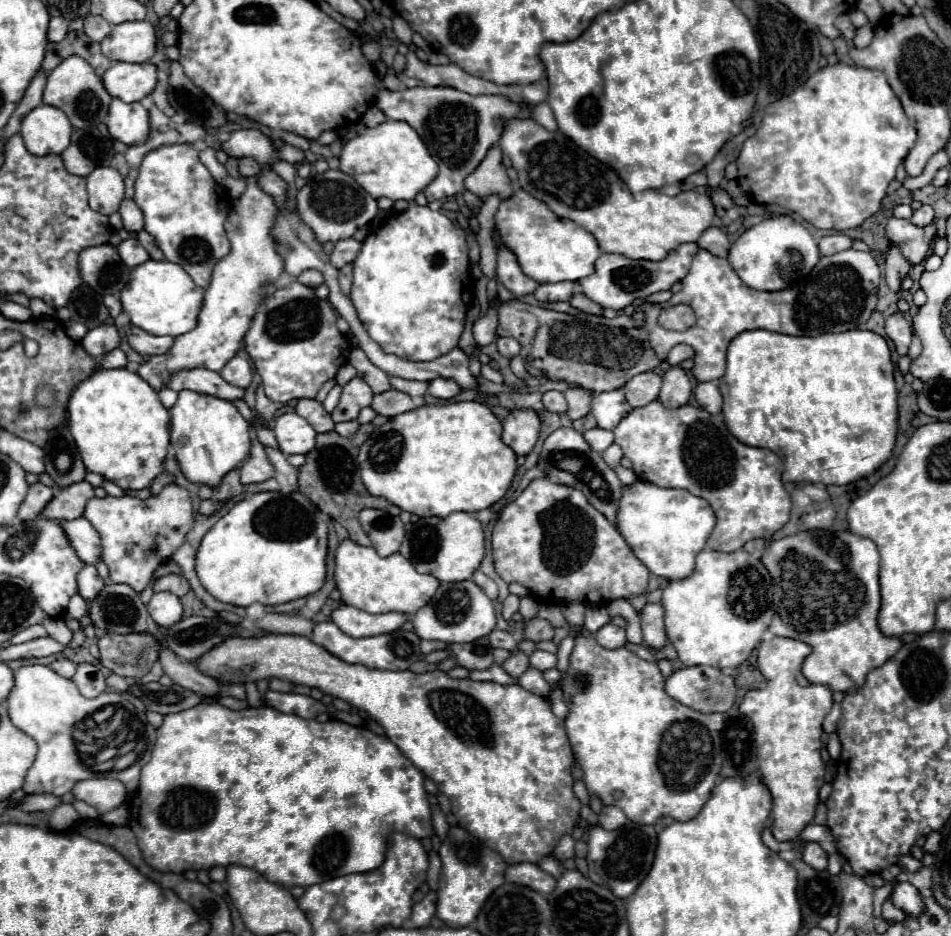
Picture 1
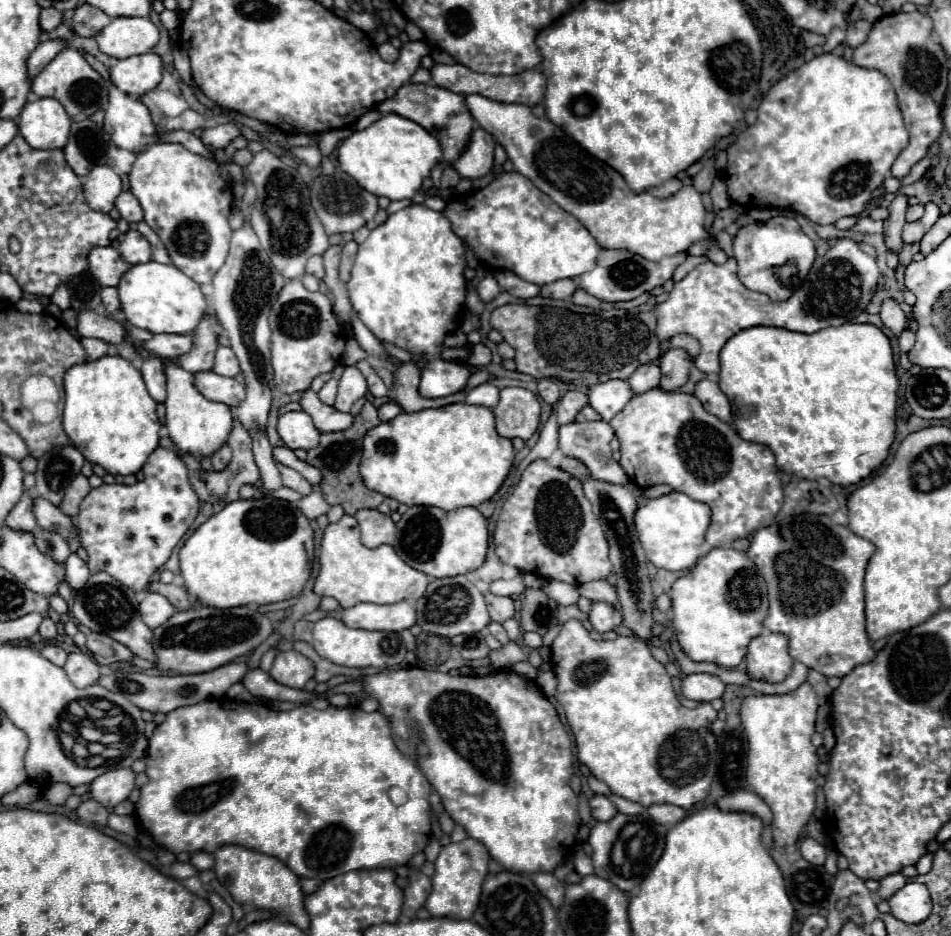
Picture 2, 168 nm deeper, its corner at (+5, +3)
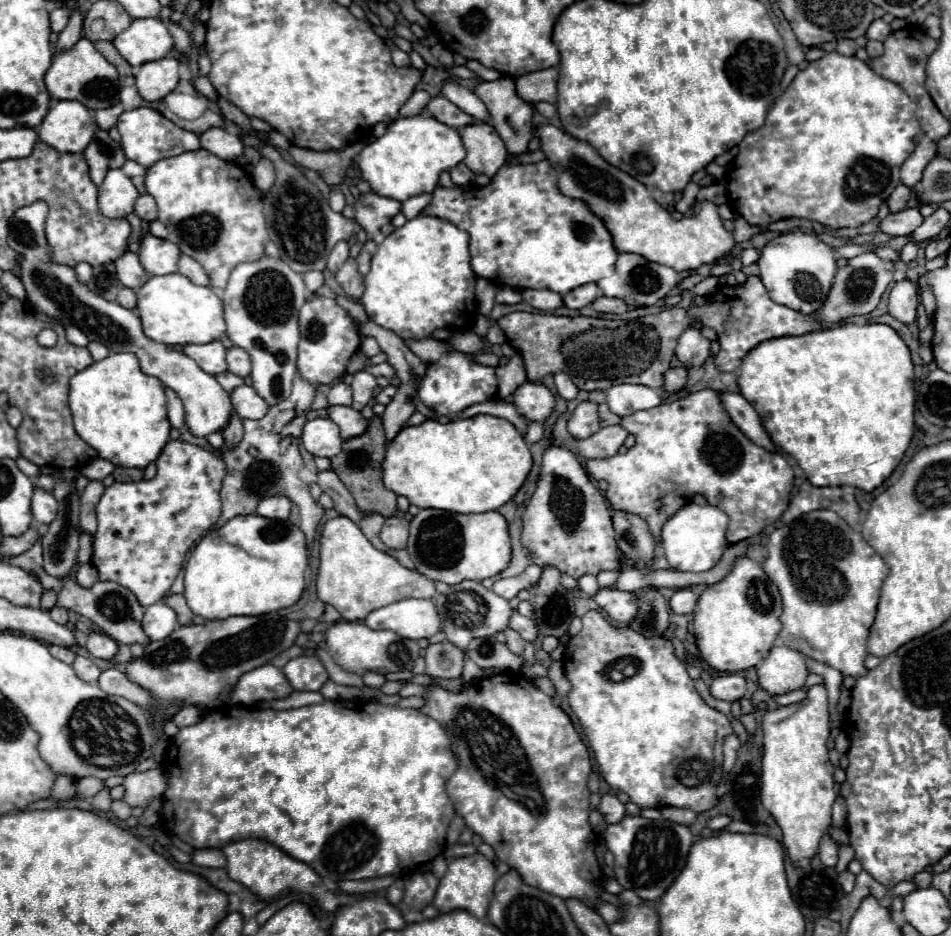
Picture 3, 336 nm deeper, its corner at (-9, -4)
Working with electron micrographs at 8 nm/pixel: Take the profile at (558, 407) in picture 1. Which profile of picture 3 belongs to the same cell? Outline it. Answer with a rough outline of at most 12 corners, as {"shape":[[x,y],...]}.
{"shape":[[565,372],[555,374],[557,392],[573,400],[579,388]]}

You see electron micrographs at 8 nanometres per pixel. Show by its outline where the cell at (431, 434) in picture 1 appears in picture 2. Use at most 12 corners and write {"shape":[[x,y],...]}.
{"shape":[[489,407],[369,429],[359,473],[407,507],[479,507],[515,449]]}

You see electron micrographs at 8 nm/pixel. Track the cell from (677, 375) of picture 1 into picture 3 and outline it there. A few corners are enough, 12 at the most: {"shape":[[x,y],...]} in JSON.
{"shape":[[689,326],[677,340],[683,366],[709,358],[709,340]]}

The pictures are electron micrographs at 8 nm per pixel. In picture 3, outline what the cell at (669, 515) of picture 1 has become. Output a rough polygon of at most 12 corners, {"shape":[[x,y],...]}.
{"shape":[[685,504],[661,532],[671,568],[711,570],[727,514]]}

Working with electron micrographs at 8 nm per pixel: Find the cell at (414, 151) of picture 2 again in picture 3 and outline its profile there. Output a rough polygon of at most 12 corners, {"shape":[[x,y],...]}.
{"shape":[[397,118],[359,154],[379,196],[433,192],[465,158],[455,128]]}

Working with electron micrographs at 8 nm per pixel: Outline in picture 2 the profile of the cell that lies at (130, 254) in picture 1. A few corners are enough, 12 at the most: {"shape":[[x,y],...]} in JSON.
{"shape":[[127,231],[119,253],[129,265],[147,263],[151,245]]}

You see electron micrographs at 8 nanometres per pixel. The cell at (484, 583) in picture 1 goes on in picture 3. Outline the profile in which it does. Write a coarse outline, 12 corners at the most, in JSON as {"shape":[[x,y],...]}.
{"shape":[[519,612],[511,616],[509,626],[527,642],[535,642],[537,624]]}

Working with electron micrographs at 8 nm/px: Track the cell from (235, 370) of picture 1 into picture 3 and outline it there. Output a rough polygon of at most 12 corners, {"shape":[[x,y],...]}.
{"shape":[[243,348],[227,350],[229,372],[247,378],[251,358]]}

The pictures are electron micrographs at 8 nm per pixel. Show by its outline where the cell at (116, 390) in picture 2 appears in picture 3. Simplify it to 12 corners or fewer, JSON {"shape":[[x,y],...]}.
{"shape":[[135,354],[71,378],[75,432],[115,466],[169,442],[165,388]]}

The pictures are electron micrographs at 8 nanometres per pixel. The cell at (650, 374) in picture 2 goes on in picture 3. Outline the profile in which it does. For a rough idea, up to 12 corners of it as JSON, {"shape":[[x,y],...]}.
{"shape":[[669,368],[665,390],[677,392],[687,384],[687,368]]}

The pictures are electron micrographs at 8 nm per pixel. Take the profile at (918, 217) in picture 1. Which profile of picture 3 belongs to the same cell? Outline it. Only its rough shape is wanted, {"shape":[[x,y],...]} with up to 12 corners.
{"shape":[[905,208],[879,220],[879,232],[909,236],[923,222],[917,208]]}

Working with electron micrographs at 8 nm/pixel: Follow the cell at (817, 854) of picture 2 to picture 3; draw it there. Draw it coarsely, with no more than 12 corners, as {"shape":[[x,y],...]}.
{"shape":[[829,836],[819,844],[819,858],[825,866],[837,864],[839,846]]}

